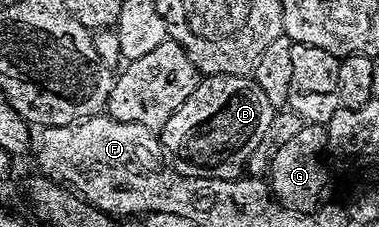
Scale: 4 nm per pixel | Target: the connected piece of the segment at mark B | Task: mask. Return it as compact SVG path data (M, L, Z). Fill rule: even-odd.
M206 75L184 99L184 103L166 120L160 130L160 140L167 154L175 153L195 165L195 170L211 177L232 179L247 168L252 155L276 112L268 103L264 91L250 77L236 75Z

